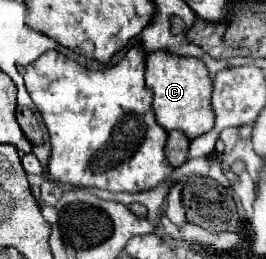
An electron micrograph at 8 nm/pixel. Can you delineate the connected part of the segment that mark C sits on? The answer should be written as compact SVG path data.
M169 52L147 54L147 86L153 92L153 112L157 122L167 130L181 130L187 138L197 138L213 128L211 110L211 78L201 60L187 56L171 56Z

